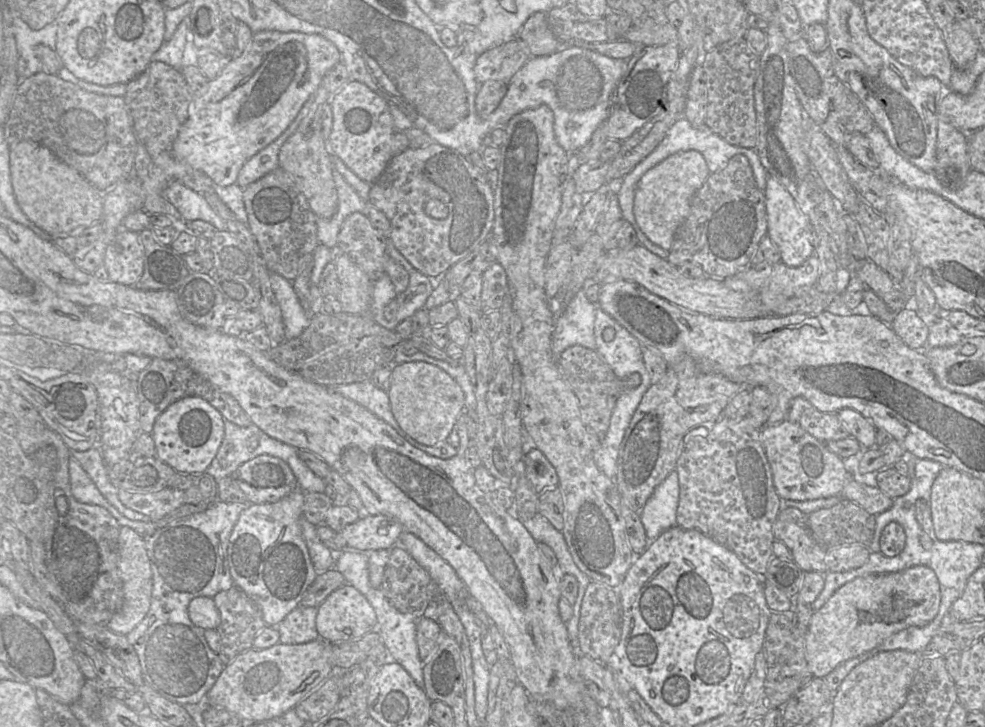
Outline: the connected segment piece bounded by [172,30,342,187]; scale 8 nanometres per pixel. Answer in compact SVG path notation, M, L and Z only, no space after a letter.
M273 30L254 33L251 45L243 53L228 59L217 78L193 93L188 118L173 143L173 156L205 173L218 186L237 183L244 164L290 126L310 96L322 85L325 75L339 63L342 63L342 57L337 47L320 35Z

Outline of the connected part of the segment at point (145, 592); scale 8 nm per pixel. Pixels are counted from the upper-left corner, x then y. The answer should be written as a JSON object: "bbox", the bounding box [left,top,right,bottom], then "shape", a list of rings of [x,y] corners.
{"bbox":[107,526,153,635],"shape":[[[121,526],[118,538],[119,571],[123,583],[123,604],[107,624],[111,631],[126,635],[146,616],[150,608],[153,588],[152,570],[145,538],[127,526]]]}

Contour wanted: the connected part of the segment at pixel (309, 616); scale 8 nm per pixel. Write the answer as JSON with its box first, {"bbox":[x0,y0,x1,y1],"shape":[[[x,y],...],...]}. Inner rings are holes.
{"bbox":[278,605,320,644],"shape":[[[299,605],[293,609],[278,625],[280,642],[284,644],[302,644],[320,638],[316,628],[318,607]]]}

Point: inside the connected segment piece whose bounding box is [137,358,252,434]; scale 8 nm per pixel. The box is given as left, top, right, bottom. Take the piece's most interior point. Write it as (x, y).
(164, 381)

